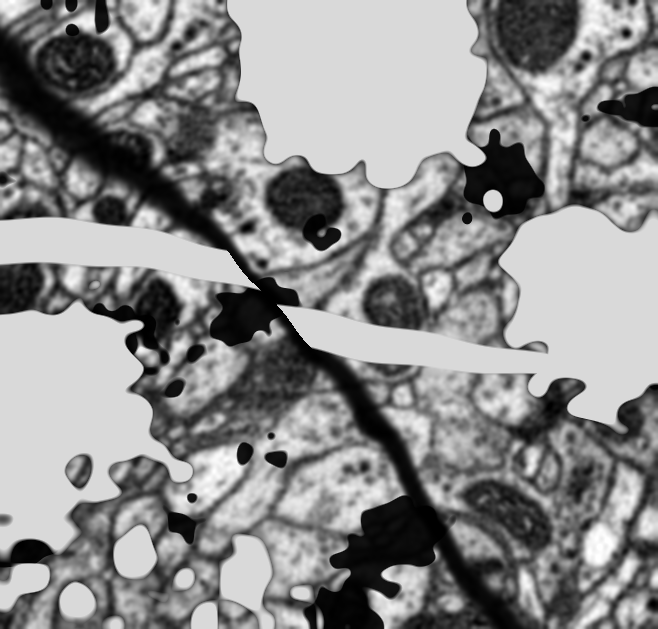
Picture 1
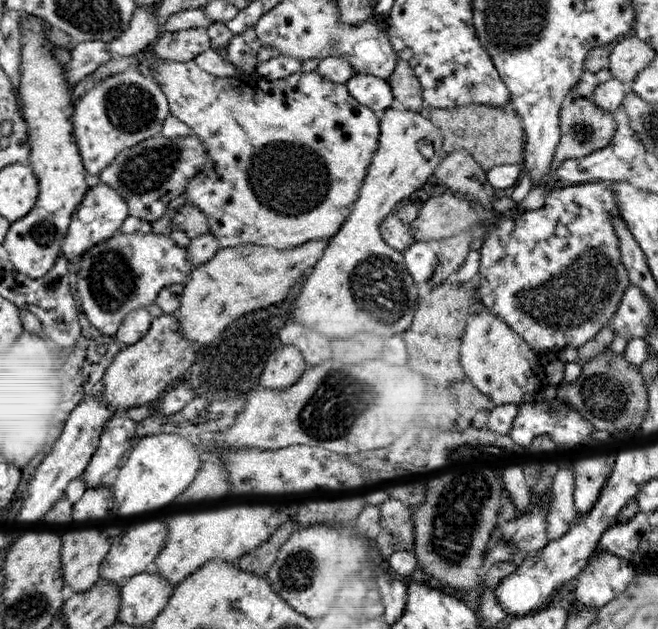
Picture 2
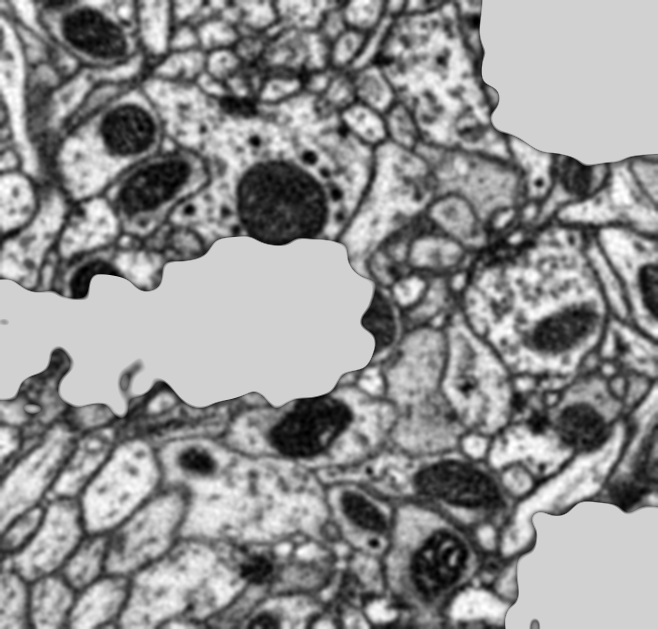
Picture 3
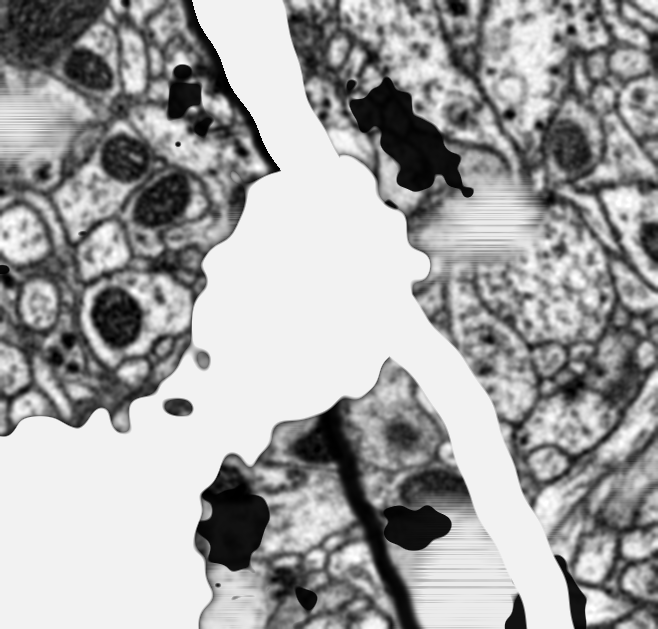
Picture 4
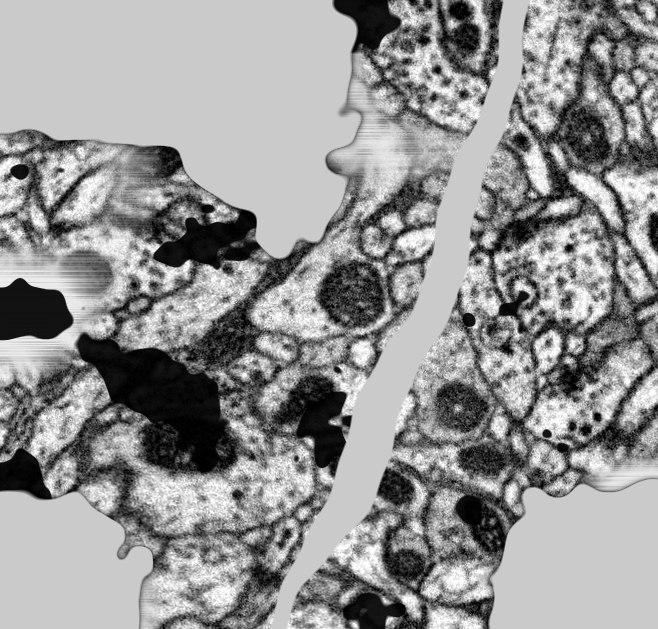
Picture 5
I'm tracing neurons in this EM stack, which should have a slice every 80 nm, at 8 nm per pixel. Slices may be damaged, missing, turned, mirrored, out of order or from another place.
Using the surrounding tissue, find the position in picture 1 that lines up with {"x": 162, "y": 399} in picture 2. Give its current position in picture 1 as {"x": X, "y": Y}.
{"x": 204, "y": 414}

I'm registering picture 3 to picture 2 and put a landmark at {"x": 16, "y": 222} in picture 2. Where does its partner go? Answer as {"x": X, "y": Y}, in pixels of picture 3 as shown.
{"x": 7, "y": 236}

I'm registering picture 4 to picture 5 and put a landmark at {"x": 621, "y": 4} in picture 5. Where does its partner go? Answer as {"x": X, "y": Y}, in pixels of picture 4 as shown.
{"x": 596, "y": 6}

